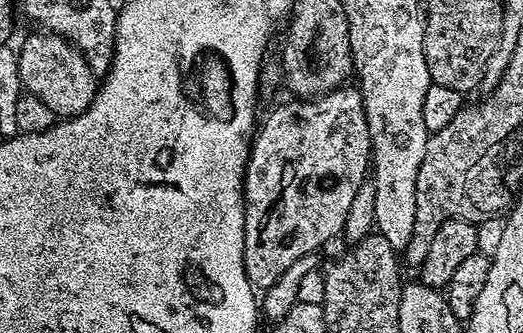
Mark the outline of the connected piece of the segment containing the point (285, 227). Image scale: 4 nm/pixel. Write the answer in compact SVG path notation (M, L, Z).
M346 84L341 89L334 90L331 94L323 94L319 98L289 101L293 102L287 103L286 106L275 107L266 118L264 115L251 143L249 163L245 166L245 247L243 256L249 282L261 292L264 292L271 284L275 284L275 280L279 280L279 276L283 276L283 272L287 272L287 268L295 264L295 260L320 251L320 246L328 238L333 238L336 234L338 237L344 231L347 212L351 212L351 204L355 196L359 196L359 188L367 181L373 160L373 145L371 144L371 132L367 126L365 105L361 99L361 91L356 85Z

